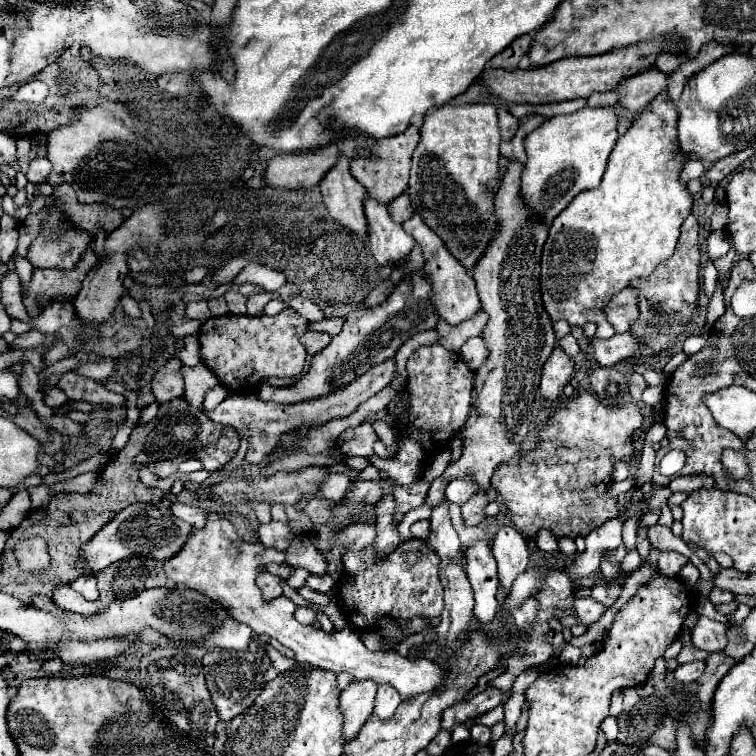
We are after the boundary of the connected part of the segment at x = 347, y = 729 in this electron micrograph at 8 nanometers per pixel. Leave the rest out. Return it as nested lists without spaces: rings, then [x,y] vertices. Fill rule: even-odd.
[[[354,680],[340,694],[340,710],[344,714],[344,740],[352,740],[368,716],[374,710],[374,698],[378,692],[378,682],[374,680]]]

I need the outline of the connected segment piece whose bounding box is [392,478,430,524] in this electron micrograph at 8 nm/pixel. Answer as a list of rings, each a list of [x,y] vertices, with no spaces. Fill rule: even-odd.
[[[416,478],[410,486],[400,486],[394,484],[392,496],[396,500],[396,510],[394,510],[394,524],[402,522],[404,514],[422,506],[426,500],[426,494],[430,490],[430,482],[424,478]]]

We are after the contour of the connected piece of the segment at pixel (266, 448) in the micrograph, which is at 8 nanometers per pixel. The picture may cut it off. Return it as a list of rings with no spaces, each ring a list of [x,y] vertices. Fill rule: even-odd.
[[[394,358],[372,366],[366,374],[362,374],[358,380],[354,380],[352,384],[348,384],[344,390],[334,392],[330,396],[324,396],[320,400],[310,400],[310,402],[300,402],[300,404],[276,404],[276,402],[262,402],[256,398],[256,394],[230,394],[222,404],[218,404],[214,410],[204,410],[204,414],[216,422],[216,424],[230,424],[238,430],[238,434],[242,438],[250,440],[250,448],[246,452],[244,462],[248,466],[258,466],[268,454],[274,452],[274,448],[278,446],[280,438],[288,432],[300,430],[300,428],[314,428],[314,426],[322,426],[334,418],[346,418],[352,412],[358,410],[358,406],[362,402],[366,402],[370,396],[378,394],[382,388],[386,388],[392,380],[394,374]]]

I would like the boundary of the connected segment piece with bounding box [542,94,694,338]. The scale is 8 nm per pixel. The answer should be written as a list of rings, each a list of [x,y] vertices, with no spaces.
[[[666,94],[656,96],[642,114],[632,122],[628,132],[618,138],[616,148],[608,160],[608,172],[604,174],[604,184],[596,190],[582,192],[572,204],[554,220],[550,236],[542,252],[542,296],[552,322],[566,320],[570,326],[584,326],[588,322],[598,324],[598,338],[612,338],[616,330],[608,324],[602,308],[608,300],[624,290],[630,280],[650,276],[650,272],[674,254],[676,242],[680,238],[680,226],[692,212],[694,198],[680,182],[680,172],[688,162],[682,152],[676,132],[678,108]]]

